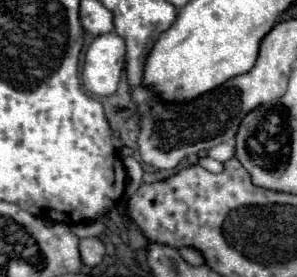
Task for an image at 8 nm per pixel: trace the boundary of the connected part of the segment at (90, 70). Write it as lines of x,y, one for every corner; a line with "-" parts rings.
109,32
93,40
85,54
83,86
95,96
109,96
117,90
125,64
125,42
119,34

